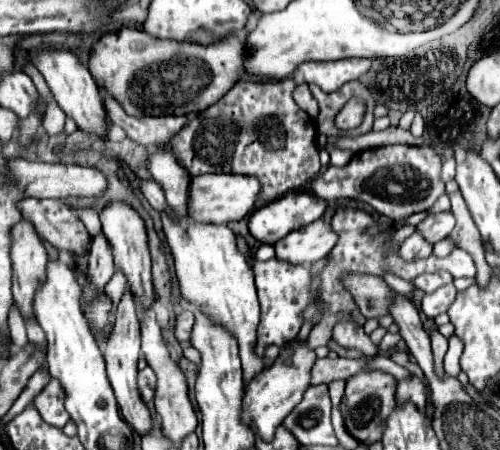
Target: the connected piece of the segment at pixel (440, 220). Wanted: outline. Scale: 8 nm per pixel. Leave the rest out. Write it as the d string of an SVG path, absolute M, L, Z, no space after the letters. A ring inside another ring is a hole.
M446 210L446 212L440 212L440 214L428 216L428 218L418 226L418 230L426 236L426 240L432 240L432 244L436 244L438 240L446 238L446 236L452 232L454 224L456 224L456 220L454 220L452 210Z

